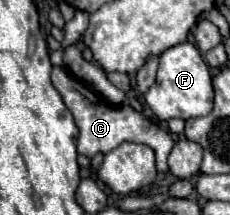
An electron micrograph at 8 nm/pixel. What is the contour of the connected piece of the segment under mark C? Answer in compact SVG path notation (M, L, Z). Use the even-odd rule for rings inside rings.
M54 67L52 69L52 85L56 87L56 91L62 95L66 107L70 109L70 113L74 115L74 123L80 129L80 137L78 137L78 153L94 157L98 151L108 153L110 149L118 147L124 141L136 141L136 143L144 143L148 147L154 149L156 159L158 159L158 171L160 173L168 173L168 153L172 151L172 137L162 131L158 125L150 123L144 119L142 113L130 109L128 105L120 105L120 107L112 107L106 101L102 101L100 97L96 97L96 93L84 85L82 81L78 81L68 69L64 67Z

